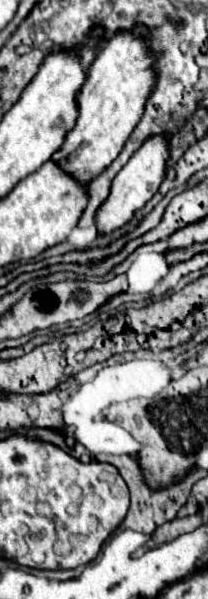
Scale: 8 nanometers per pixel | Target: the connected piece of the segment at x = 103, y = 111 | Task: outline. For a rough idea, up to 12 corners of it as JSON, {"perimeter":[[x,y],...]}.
{"perimeter":[[150,29],[118,31],[52,159],[90,183],[116,159],[156,85]]}

